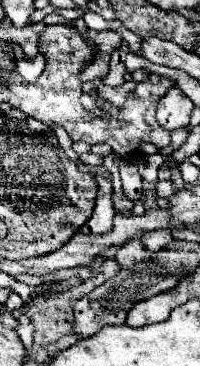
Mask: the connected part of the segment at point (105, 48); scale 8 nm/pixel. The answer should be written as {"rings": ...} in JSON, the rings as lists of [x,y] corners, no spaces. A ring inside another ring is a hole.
{"rings":[[[86,29],[86,35],[92,37],[92,41],[100,47],[102,53],[110,53],[114,47],[122,45],[122,37],[116,31],[90,31]]]}

